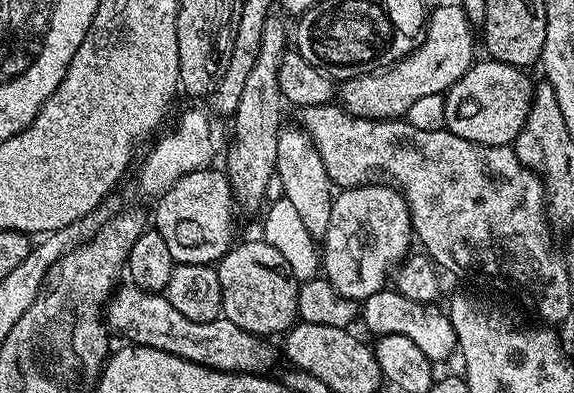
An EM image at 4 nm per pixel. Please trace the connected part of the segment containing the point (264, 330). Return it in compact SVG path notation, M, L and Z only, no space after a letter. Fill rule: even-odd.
M265 239L245 240L242 244L234 243L229 252L216 262L215 267L219 274L219 286L223 286L222 317L235 322L239 330L247 330L252 336L274 338L273 336L277 335L280 337L298 323L297 289L299 282L291 274L287 262L283 262L283 254L279 254L279 250L275 250L275 246L271 246Z

